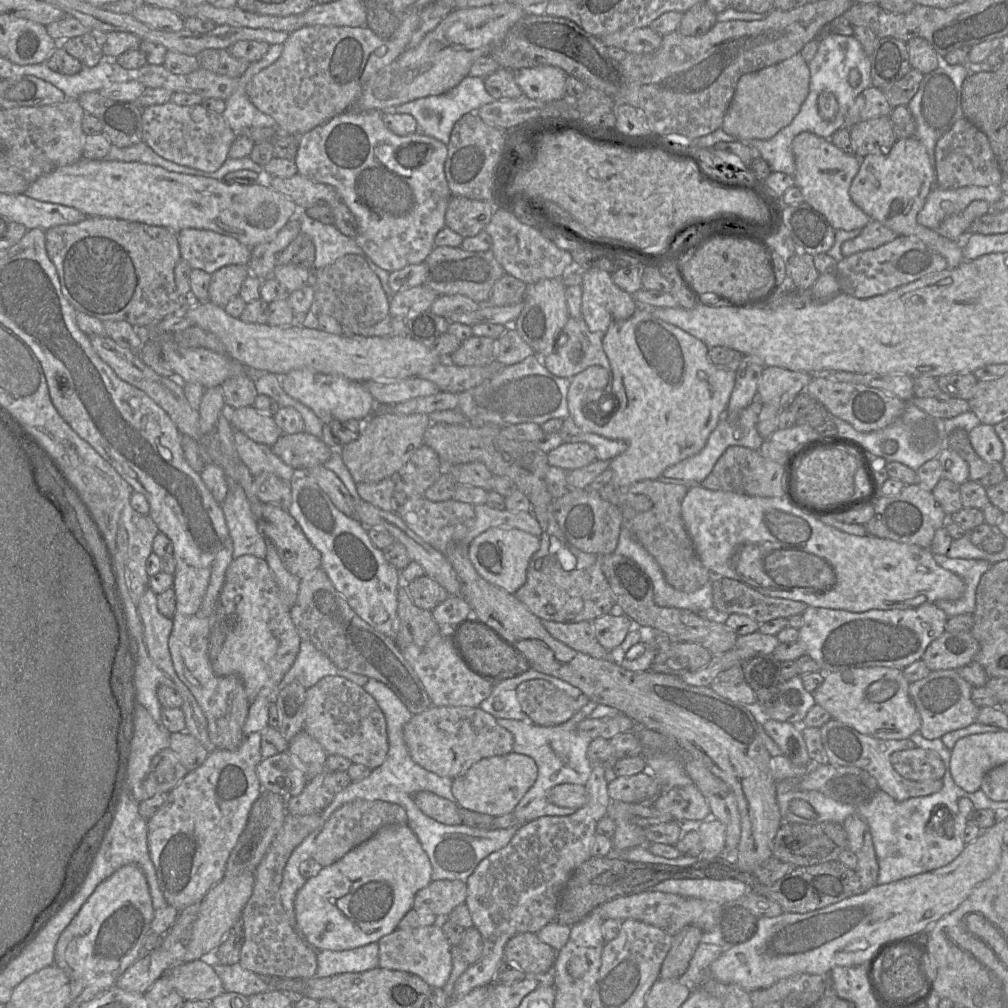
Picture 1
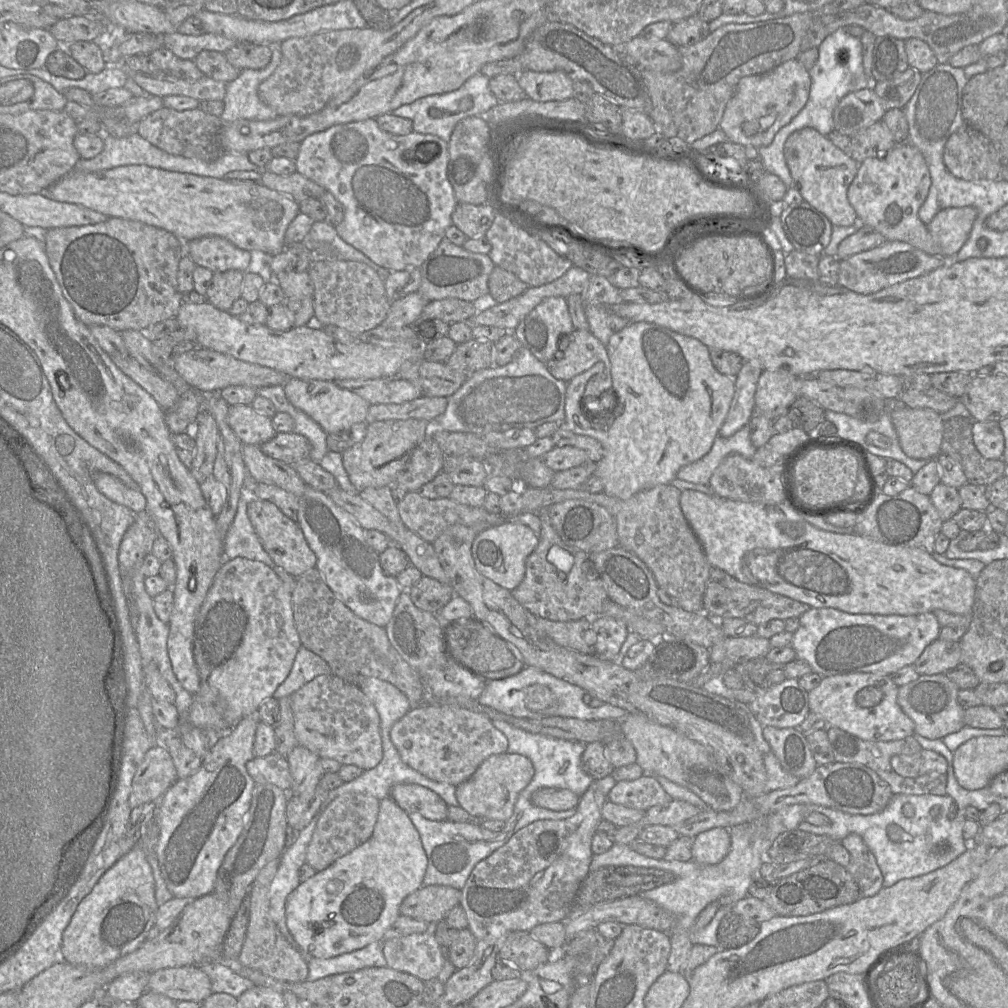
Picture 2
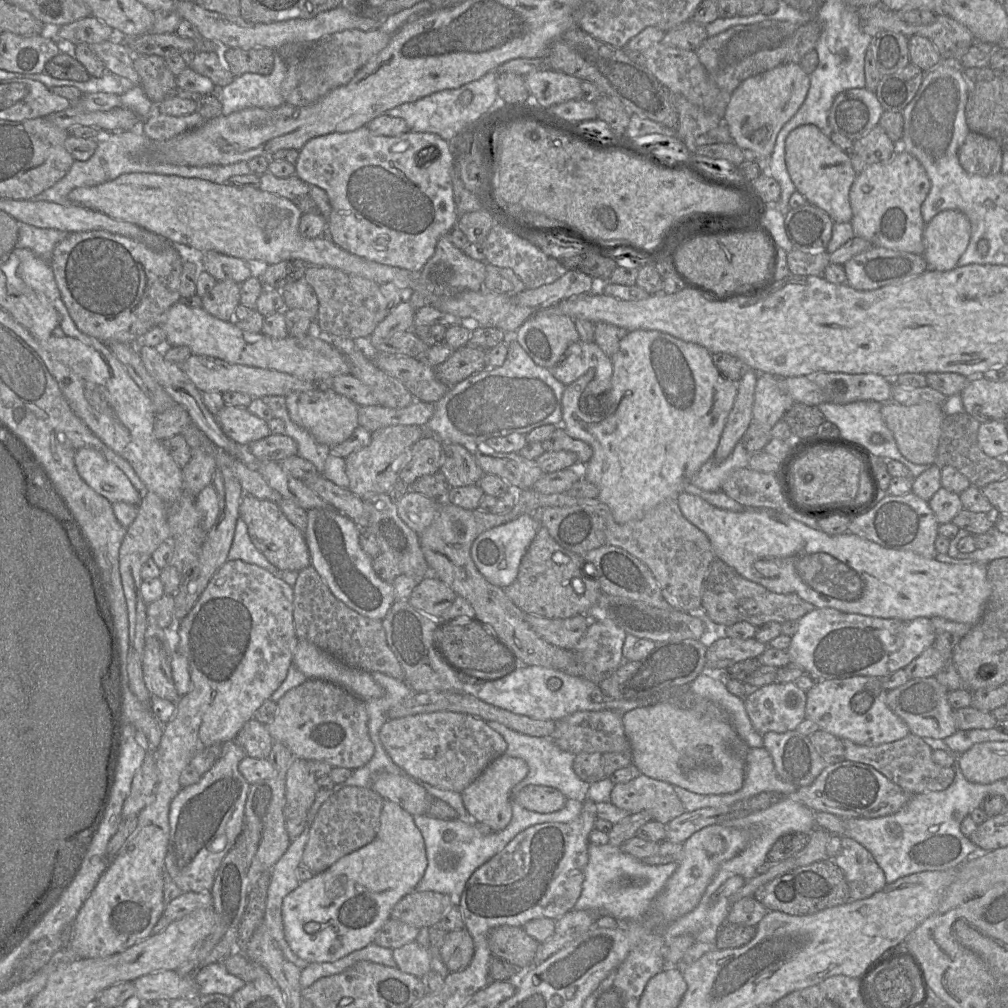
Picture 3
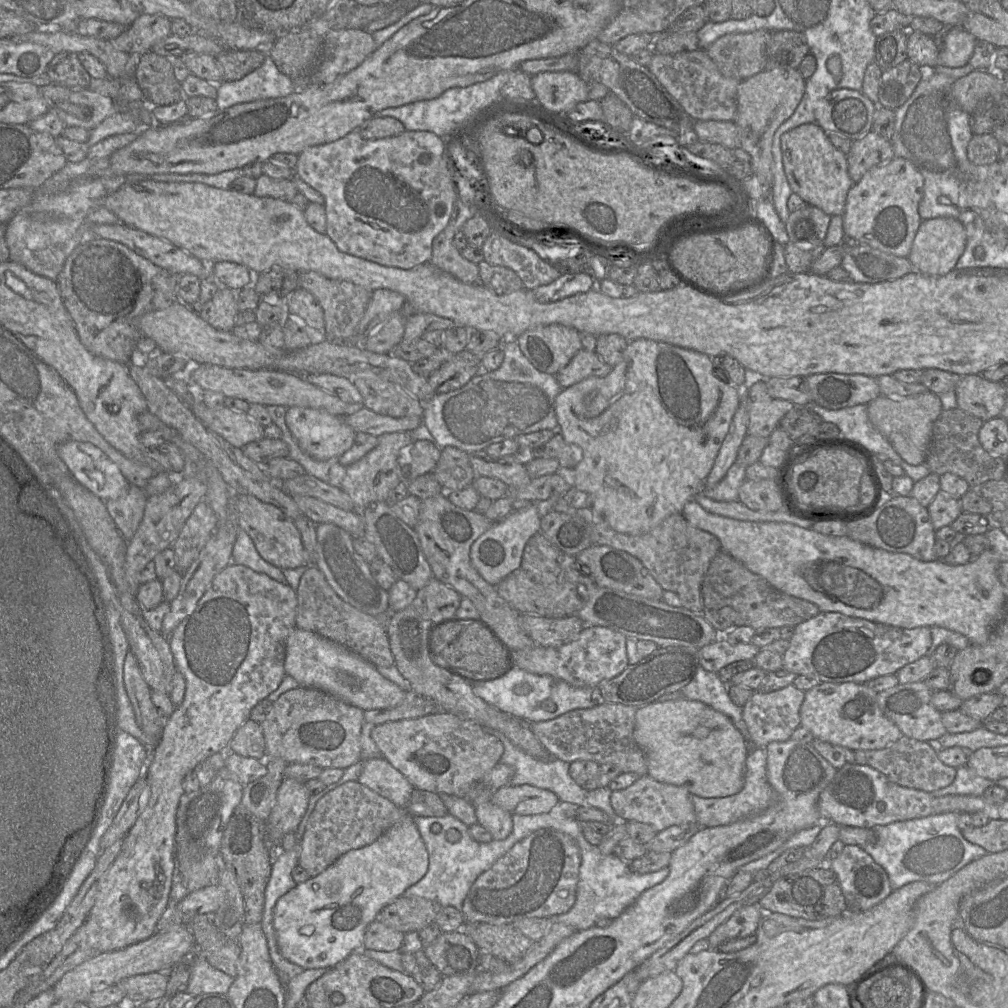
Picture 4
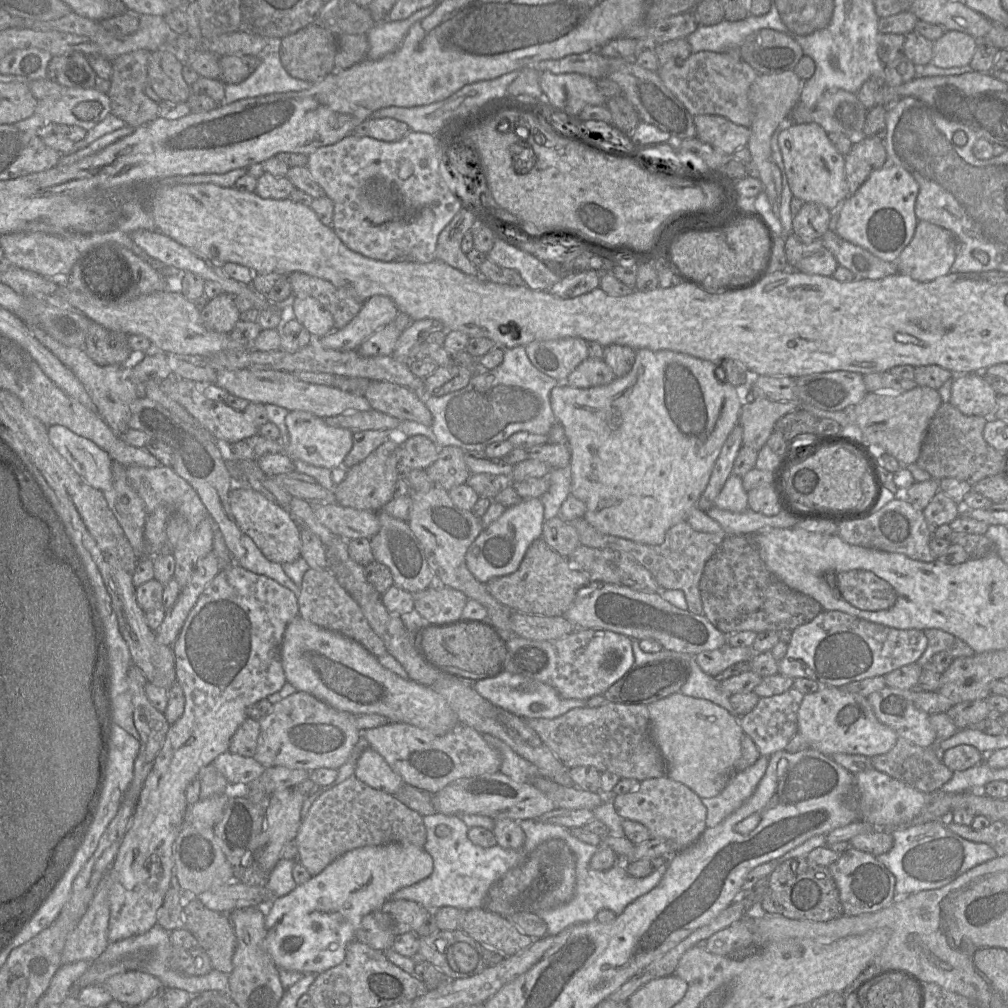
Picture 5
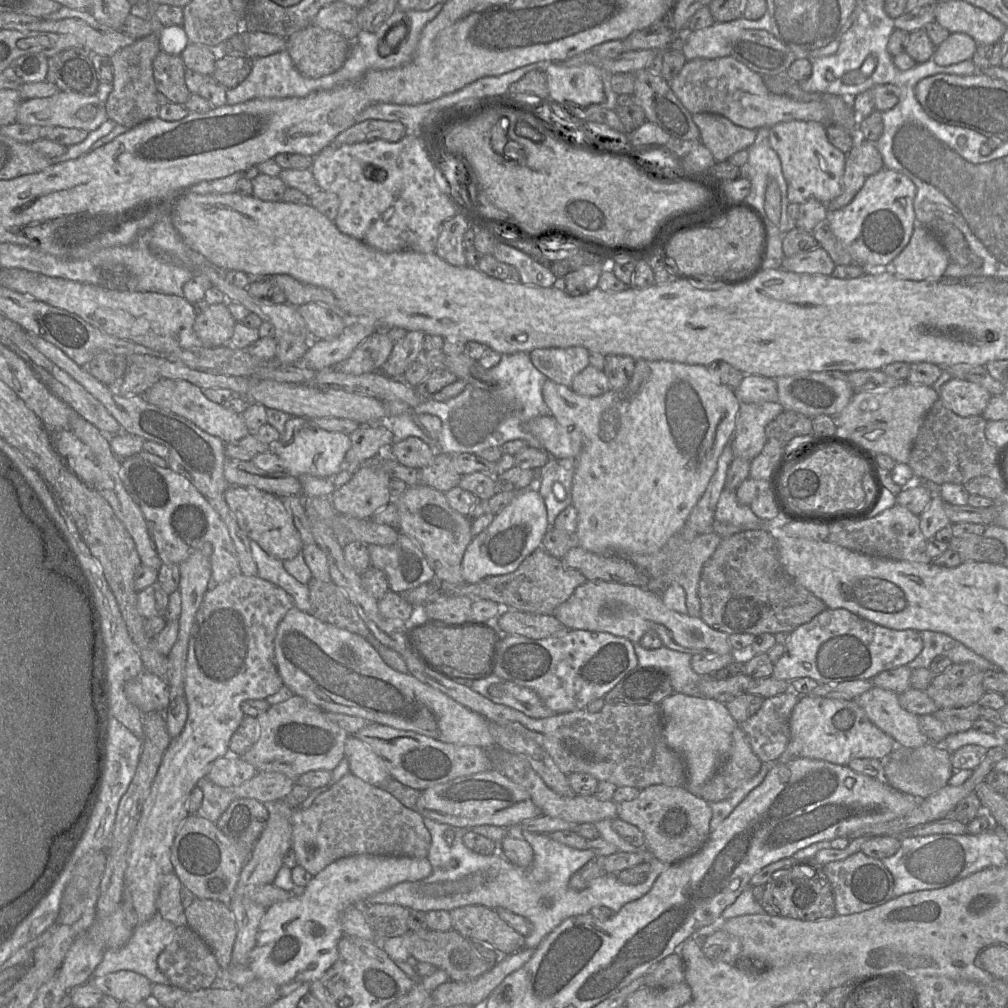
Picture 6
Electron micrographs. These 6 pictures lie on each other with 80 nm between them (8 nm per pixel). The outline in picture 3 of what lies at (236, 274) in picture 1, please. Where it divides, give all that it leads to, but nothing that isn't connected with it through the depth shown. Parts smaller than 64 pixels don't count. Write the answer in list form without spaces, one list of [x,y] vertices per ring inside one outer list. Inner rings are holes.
[[[231,280],[217,281],[213,289],[202,298],[202,308],[217,319],[234,320],[234,311],[240,304],[240,288],[240,284]]]

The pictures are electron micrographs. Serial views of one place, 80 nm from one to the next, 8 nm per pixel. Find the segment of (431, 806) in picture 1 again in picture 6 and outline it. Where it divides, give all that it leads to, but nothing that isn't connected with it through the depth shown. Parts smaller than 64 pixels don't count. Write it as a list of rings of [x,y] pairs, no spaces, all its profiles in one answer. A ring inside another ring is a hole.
[[[348,735],[346,739],[344,757],[348,759],[350,773],[368,784],[382,787],[391,778],[383,761],[354,735]]]

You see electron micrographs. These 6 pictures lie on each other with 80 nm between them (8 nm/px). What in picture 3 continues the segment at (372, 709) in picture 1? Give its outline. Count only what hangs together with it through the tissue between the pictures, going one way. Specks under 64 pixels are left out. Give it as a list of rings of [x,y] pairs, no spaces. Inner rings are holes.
[[[308,679],[287,691],[277,701],[274,720],[266,726],[273,740],[285,744],[296,758],[322,760],[333,767],[354,770],[367,764],[374,754],[366,702],[324,679]]]

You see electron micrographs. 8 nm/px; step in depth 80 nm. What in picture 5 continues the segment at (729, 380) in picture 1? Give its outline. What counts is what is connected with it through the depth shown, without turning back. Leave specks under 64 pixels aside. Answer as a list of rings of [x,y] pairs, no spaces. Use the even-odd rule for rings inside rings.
[[[642,348],[635,351],[635,362],[631,370],[607,385],[575,388],[559,383],[551,390],[552,411],[556,416],[556,422],[561,424],[565,430],[567,445],[571,451],[568,473],[571,476],[570,494],[585,503],[586,512],[583,517],[597,531],[641,544],[660,545],[671,527],[681,521],[686,521],[689,510],[697,505],[708,485],[725,441],[734,427],[739,424],[742,410],[742,392],[728,382],[723,383],[716,379],[717,364],[671,350],[653,351]]]

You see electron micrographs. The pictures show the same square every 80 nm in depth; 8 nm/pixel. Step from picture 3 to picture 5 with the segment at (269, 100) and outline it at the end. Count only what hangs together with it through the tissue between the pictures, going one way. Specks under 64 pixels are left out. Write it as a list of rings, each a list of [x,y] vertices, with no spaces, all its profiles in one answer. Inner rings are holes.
[[[272,47],[260,56],[257,68],[247,79],[238,84],[225,85],[225,95],[218,105],[273,93],[298,92],[311,85],[310,82],[290,77],[281,64],[278,51]]]

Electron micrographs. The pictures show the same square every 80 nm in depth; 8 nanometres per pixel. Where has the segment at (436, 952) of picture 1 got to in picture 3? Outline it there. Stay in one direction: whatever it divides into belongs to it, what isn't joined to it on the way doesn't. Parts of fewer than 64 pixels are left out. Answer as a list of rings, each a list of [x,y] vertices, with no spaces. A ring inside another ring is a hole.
[[[416,941],[394,948],[392,955],[399,970],[418,978],[432,970],[432,951],[428,946],[422,946]]]

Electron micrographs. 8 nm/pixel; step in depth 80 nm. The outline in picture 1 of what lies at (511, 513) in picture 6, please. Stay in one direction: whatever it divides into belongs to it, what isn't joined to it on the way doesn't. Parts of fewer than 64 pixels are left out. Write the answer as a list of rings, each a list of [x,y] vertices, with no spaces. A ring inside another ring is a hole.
[[[490,528],[469,545],[469,558],[479,575],[489,583],[515,594],[527,580],[532,556],[540,548],[540,538],[518,529]]]

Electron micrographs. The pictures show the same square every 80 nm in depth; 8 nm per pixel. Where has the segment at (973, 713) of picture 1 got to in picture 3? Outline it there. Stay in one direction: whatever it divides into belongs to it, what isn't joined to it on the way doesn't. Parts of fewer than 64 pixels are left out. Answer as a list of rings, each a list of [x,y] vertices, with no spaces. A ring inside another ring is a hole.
[[[932,677],[910,679],[905,684],[888,690],[886,702],[890,709],[908,726],[910,733],[921,738],[944,739],[958,729],[954,709],[948,701],[949,690]]]

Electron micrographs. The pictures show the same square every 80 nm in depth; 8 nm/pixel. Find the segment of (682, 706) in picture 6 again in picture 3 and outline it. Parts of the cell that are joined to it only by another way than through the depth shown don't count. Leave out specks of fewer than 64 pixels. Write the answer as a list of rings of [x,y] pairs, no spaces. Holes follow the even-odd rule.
[[[669,703],[637,708],[623,714],[625,735],[631,745],[632,764],[650,778],[679,786],[701,795],[722,795],[739,791],[745,779],[745,762],[732,755],[721,736],[710,725],[710,719],[697,712],[681,709]]]

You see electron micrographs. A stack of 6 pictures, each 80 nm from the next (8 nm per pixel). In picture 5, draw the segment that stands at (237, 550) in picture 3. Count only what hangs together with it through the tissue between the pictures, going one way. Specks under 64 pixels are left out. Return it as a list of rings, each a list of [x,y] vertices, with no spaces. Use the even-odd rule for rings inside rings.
[[[242,535],[241,543],[246,549],[246,554],[239,559],[237,565],[255,574],[271,578],[298,595],[299,587],[285,574],[281,564],[268,560],[248,535]]]

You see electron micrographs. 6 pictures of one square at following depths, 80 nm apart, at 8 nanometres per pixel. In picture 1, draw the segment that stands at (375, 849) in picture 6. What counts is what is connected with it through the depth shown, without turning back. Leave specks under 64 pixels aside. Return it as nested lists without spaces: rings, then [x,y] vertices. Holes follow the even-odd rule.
[[[353,800],[341,805],[329,816],[316,837],[311,855],[322,867],[343,857],[347,852],[371,838],[379,829],[391,824],[407,824],[407,814],[398,804],[383,800]]]

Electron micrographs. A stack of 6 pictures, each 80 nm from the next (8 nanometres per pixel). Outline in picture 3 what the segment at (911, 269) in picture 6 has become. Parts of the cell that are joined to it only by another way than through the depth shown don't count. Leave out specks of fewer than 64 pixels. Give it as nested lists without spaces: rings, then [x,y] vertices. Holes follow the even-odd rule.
[[[945,210],[934,216],[923,231],[924,253],[929,268],[949,271],[957,267],[969,243],[971,224],[965,214]]]

